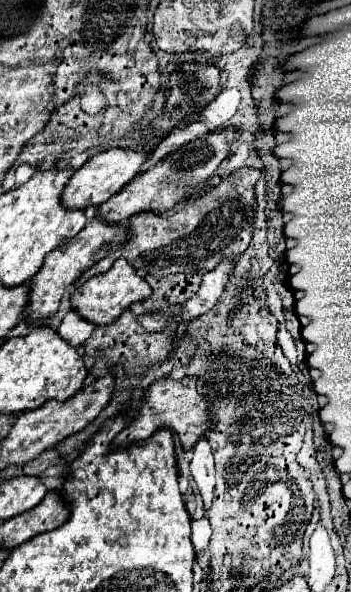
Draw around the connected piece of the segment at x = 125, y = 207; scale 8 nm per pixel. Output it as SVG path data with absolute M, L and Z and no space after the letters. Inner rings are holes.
M222 129L222 131L212 131L202 139L196 139L192 143L188 143L186 147L180 147L170 159L164 159L160 163L156 163L152 169L148 169L146 173L136 175L128 185L124 185L124 189L120 193L116 193L112 199L108 199L106 203L102 203L96 209L96 217L102 219L104 223L122 223L128 217L136 215L136 213L144 213L144 211L152 211L152 213L168 213L170 209L174 209L176 203L180 203L190 187L200 185L202 181L206 181L216 169L218 165L224 161L224 157L228 155L230 143L236 139L236 131L230 129Z

